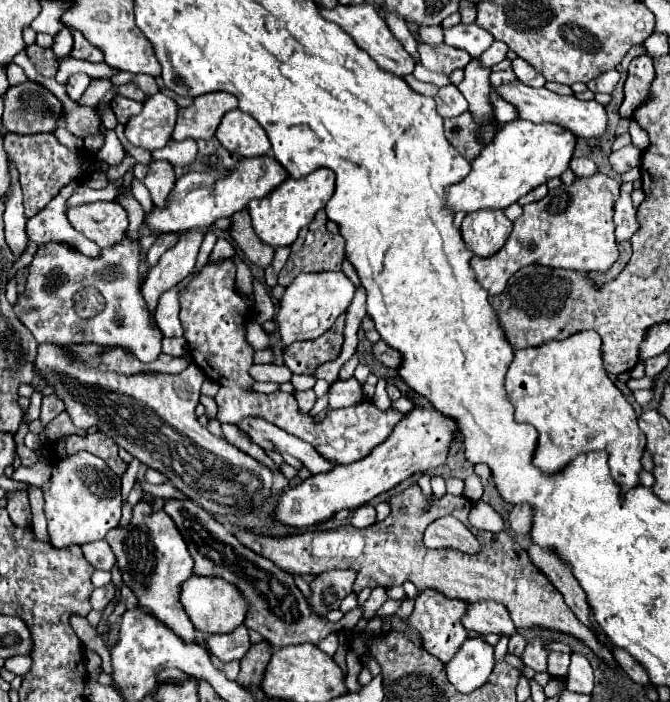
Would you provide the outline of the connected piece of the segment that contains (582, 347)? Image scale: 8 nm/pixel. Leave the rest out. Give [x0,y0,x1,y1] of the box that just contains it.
[506,332,646,492]

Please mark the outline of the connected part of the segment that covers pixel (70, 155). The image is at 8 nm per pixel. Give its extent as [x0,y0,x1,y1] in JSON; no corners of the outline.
[4,134,96,219]

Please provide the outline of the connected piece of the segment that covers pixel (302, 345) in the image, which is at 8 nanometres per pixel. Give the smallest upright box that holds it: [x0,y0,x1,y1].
[284,314,346,374]

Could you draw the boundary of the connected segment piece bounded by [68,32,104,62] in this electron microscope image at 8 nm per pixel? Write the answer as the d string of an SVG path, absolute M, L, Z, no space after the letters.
M72 32L74 36L74 46L72 52L68 54L70 58L80 58L80 60L88 60L88 62L104 62L104 54L92 46L86 38L82 38L80 32Z

